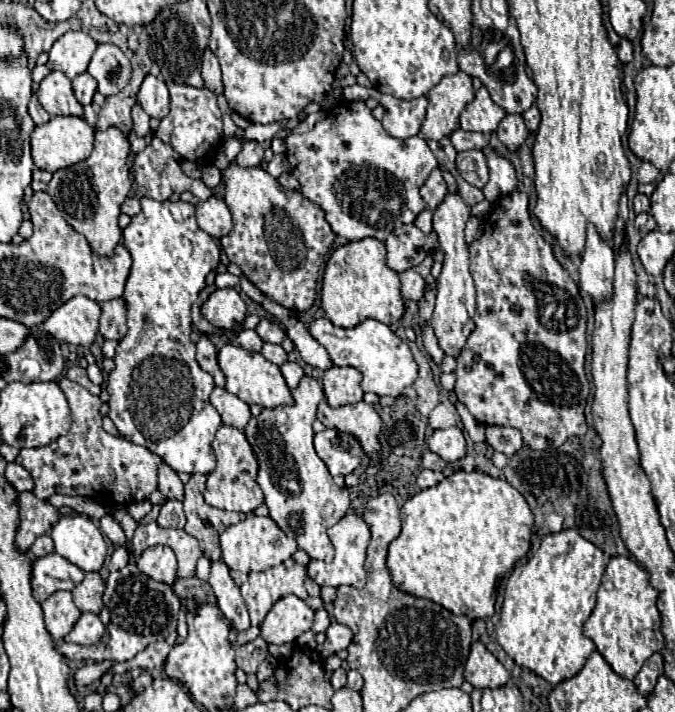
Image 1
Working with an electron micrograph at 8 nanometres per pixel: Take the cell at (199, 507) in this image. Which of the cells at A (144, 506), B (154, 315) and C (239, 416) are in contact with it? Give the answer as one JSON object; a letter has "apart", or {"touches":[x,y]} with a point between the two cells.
{"A":"apart","B":{"touches":[198,473]},"C":"apart"}

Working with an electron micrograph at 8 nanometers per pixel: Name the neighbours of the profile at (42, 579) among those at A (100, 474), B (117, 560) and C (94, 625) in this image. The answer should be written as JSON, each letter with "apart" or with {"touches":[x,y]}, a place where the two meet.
{"A":"apart","B":"apart","C":"apart"}

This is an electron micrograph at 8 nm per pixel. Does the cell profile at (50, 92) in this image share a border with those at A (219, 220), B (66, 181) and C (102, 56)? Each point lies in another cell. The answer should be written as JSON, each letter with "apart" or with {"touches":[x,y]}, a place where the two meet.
{"A":"apart","B":"apart","C":"apart"}

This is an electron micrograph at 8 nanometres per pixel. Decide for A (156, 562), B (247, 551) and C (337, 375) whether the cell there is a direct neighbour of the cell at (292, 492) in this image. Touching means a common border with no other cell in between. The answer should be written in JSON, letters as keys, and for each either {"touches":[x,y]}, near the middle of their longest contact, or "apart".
{"A":"apart","B":{"touches":[283,531]},"C":{"touches":[324,391]}}

